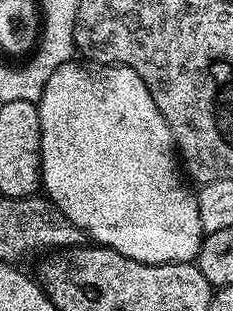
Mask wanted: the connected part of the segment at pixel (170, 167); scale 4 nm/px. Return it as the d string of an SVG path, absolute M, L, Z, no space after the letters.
M67 62L55 70L53 77L49 77L49 81L43 86L38 104L41 117L42 190L46 198L55 203L57 209L61 209L61 213L65 213L65 217L69 217L69 221L73 221L73 225L77 225L84 236L91 238L92 235L96 244L112 247L117 253L142 263L190 263L198 256L199 246L203 244L205 236L201 229L201 213L197 213L196 192L190 191L183 184L184 176L181 174L181 163L177 158L175 134L171 132L171 126L165 121L157 101L153 101L145 81L141 81L141 77L133 73L133 69L109 63Z

